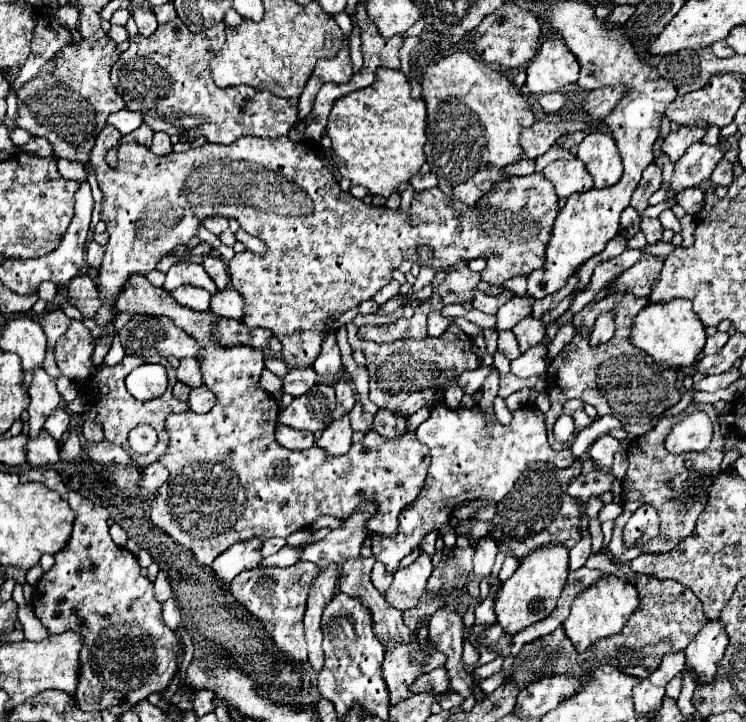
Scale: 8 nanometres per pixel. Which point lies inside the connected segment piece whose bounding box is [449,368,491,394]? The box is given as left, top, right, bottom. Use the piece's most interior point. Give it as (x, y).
(471, 380)

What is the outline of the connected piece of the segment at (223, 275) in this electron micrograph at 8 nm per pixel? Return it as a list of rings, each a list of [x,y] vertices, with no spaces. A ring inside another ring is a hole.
[[[205,256],[203,260],[203,268],[207,270],[207,274],[213,278],[213,282],[217,284],[219,290],[225,290],[229,284],[229,276],[227,276],[227,264],[217,258],[217,256]]]

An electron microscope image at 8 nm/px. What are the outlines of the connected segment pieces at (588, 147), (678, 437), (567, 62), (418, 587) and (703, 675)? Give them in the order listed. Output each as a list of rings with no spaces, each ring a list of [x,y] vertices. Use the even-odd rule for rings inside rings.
[[[595,130],[589,132],[577,146],[577,158],[585,164],[587,172],[593,176],[597,188],[607,188],[619,182],[623,174],[623,164],[615,140],[611,134]]]
[[[701,410],[691,412],[687,418],[679,420],[669,436],[665,438],[665,448],[671,454],[683,454],[691,450],[705,450],[713,436],[713,424],[709,416]]]
[[[547,40],[537,50],[527,68],[525,90],[529,94],[561,92],[567,84],[579,78],[579,62],[575,54],[561,40]]]
[[[425,552],[411,566],[399,568],[393,576],[391,586],[389,586],[387,602],[397,610],[415,608],[423,590],[425,590],[425,582],[429,578],[431,570],[433,570],[431,556]]]
[[[707,620],[697,636],[685,648],[687,668],[695,672],[697,682],[711,682],[717,672],[717,664],[729,644],[729,636],[721,620]]]

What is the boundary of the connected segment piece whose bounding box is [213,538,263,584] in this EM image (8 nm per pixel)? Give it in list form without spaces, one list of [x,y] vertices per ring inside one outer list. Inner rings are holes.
[[[251,538],[251,540],[245,540],[245,542],[233,544],[221,556],[217,556],[215,562],[213,562],[213,570],[223,582],[229,584],[239,572],[249,570],[249,568],[257,568],[261,564],[261,560],[263,560],[261,540]]]

